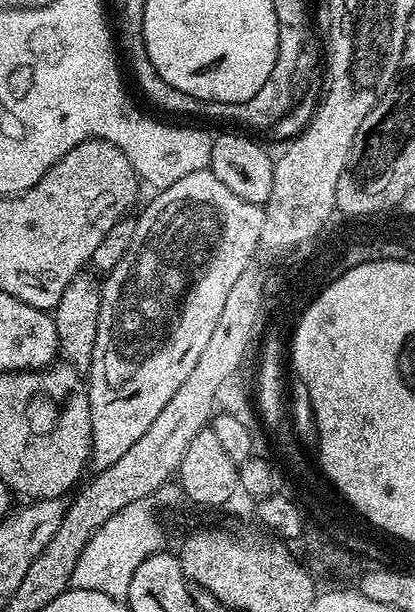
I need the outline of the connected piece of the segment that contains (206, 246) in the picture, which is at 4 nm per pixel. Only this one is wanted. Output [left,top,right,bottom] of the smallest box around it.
[88,171,264,470]

